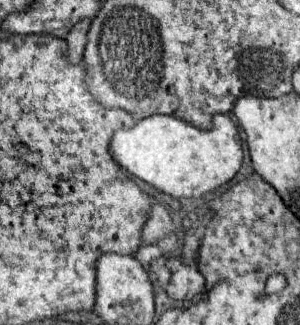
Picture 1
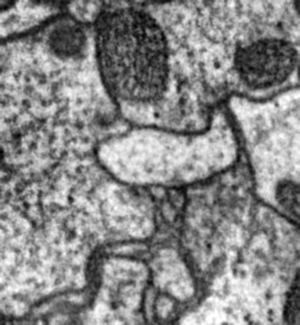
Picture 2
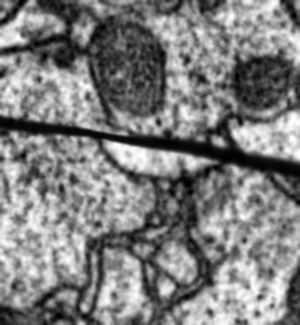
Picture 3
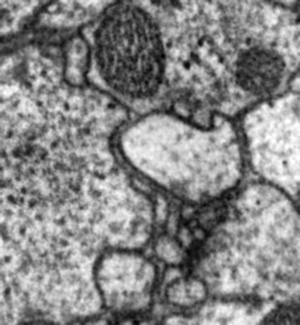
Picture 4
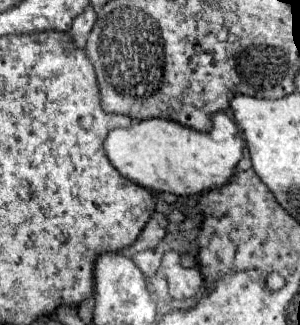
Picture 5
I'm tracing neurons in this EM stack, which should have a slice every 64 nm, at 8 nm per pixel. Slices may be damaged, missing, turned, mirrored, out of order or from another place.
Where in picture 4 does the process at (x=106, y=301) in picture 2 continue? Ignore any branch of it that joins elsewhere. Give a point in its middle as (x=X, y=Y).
(x=126, y=278)

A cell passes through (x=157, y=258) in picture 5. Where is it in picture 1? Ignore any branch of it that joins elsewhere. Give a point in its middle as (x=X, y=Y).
(x=147, y=254)

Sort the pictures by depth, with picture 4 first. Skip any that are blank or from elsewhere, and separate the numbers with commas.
4, 1, 5, 3, 2

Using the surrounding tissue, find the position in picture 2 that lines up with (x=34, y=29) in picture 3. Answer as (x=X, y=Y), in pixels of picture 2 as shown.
(x=36, y=16)

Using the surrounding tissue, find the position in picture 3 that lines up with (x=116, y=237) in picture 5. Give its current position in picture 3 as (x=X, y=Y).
(x=117, y=226)

